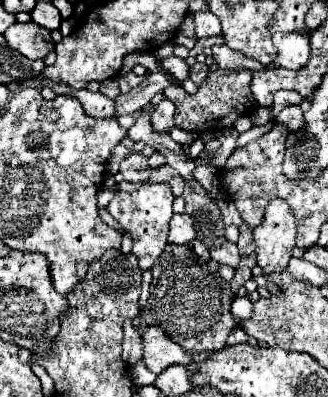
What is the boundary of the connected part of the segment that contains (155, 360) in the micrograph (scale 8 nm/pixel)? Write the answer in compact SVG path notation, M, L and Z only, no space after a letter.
M157 326L145 328L141 342L143 342L143 358L141 360L153 374L159 374L169 364L189 366L193 362L193 356L187 354L179 344L171 342L163 334L163 330L159 330Z

